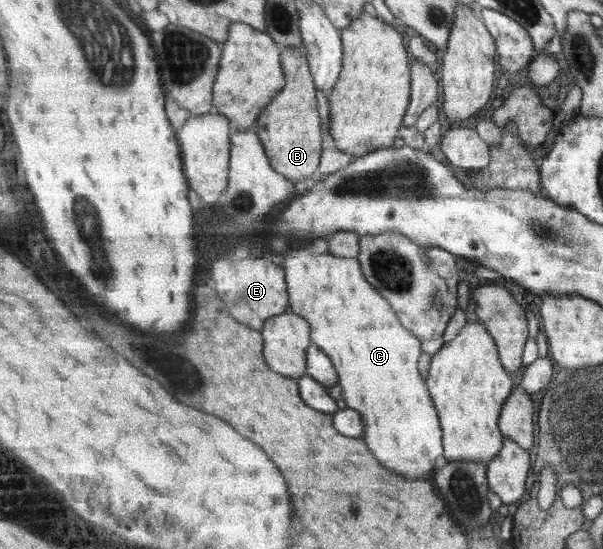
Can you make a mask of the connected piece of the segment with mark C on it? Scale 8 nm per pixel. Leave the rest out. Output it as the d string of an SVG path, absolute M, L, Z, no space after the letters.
M311 242L291 244L283 262L283 269L286 270L288 292L290 293L291 302L289 310L306 318L306 320L310 322L312 344L317 345L323 350L327 356L331 358L331 362L334 363L339 374L338 383L342 388L342 398L347 408L354 409L361 413L364 425L366 425L362 438L367 441L367 445L371 447L371 451L375 453L375 457L379 457L379 461L383 463L383 466L389 468L389 470L393 470L395 473L399 473L407 478L419 479L419 475L425 477L427 473L433 471L437 459L439 459L441 455L444 455L444 433L438 410L435 409L433 399L431 399L430 389L426 384L426 380L423 379L422 374L419 372L419 361L423 353L421 340L409 329L406 329L406 326L404 326L398 318L398 314L390 304L390 301L387 301L387 298L383 297L383 294L379 293L379 290L375 289L375 286L371 285L370 281L367 281L358 258L335 257L333 253L328 253L327 251L322 254L315 254L311 251L310 245Z

